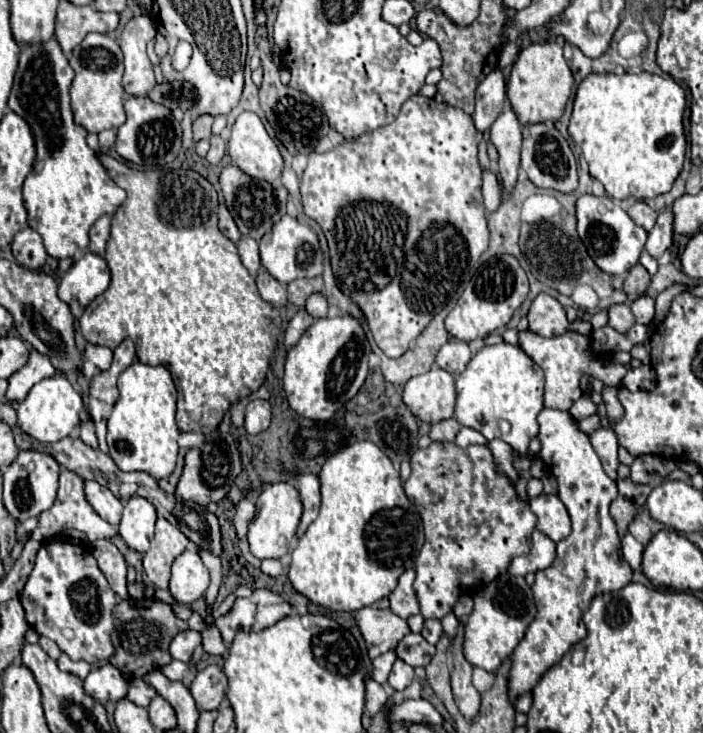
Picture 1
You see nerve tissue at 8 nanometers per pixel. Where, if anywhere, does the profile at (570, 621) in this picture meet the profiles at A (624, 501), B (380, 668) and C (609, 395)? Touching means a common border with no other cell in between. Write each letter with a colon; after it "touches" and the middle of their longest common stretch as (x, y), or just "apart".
A: touches (609, 511)
B: apart
C: touches (556, 408)

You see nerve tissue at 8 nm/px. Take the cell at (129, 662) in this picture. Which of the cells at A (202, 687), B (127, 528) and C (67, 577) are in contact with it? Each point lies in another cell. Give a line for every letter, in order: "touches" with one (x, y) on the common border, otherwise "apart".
A: apart
B: apart
C: touches (112, 630)

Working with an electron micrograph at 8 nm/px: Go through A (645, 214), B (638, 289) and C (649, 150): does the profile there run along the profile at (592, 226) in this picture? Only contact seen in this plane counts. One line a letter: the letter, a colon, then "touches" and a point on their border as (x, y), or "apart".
A: touches (634, 220)
B: touches (630, 268)
C: touches (612, 197)

